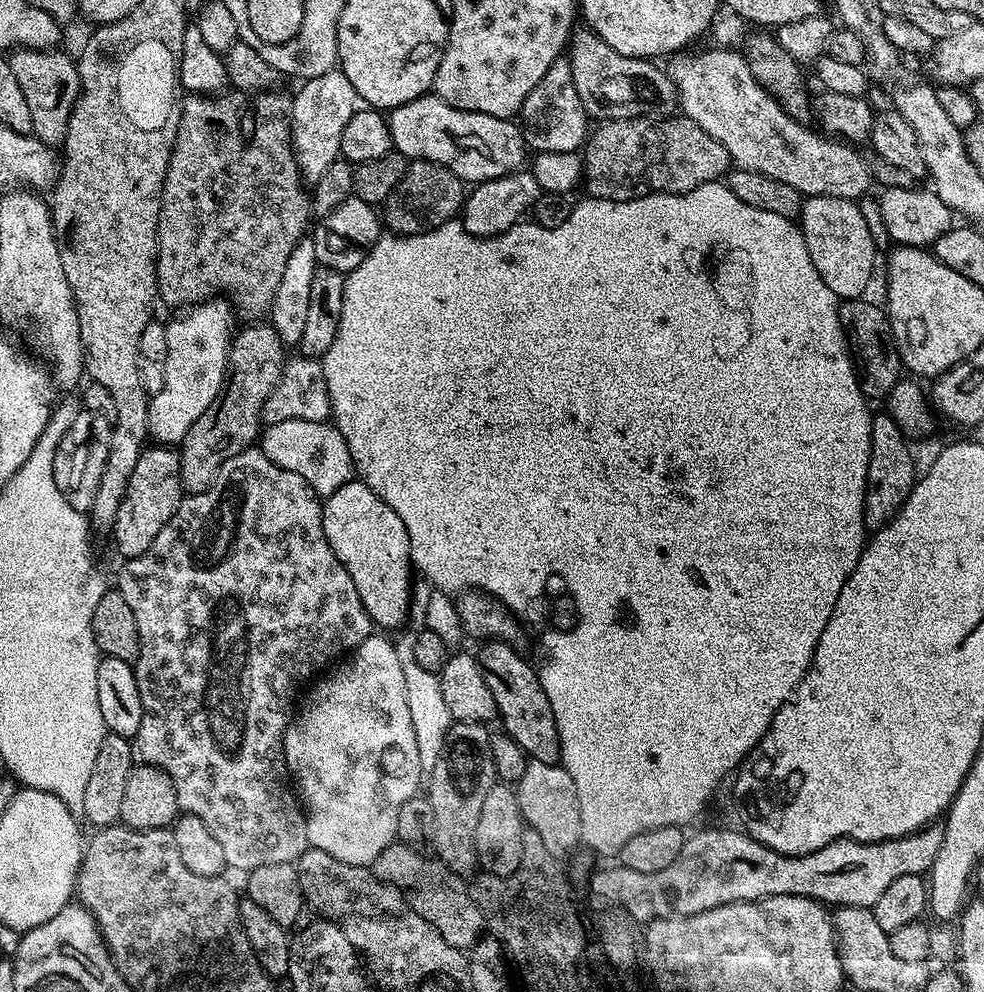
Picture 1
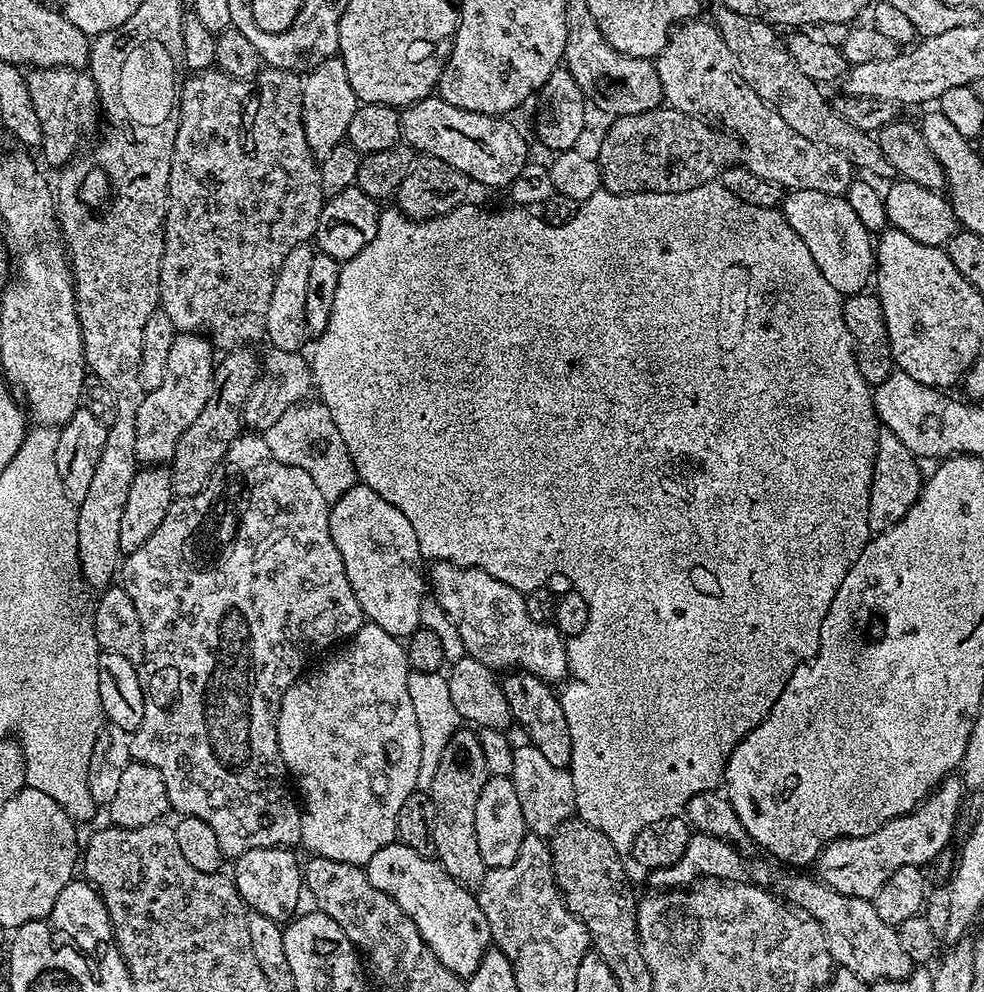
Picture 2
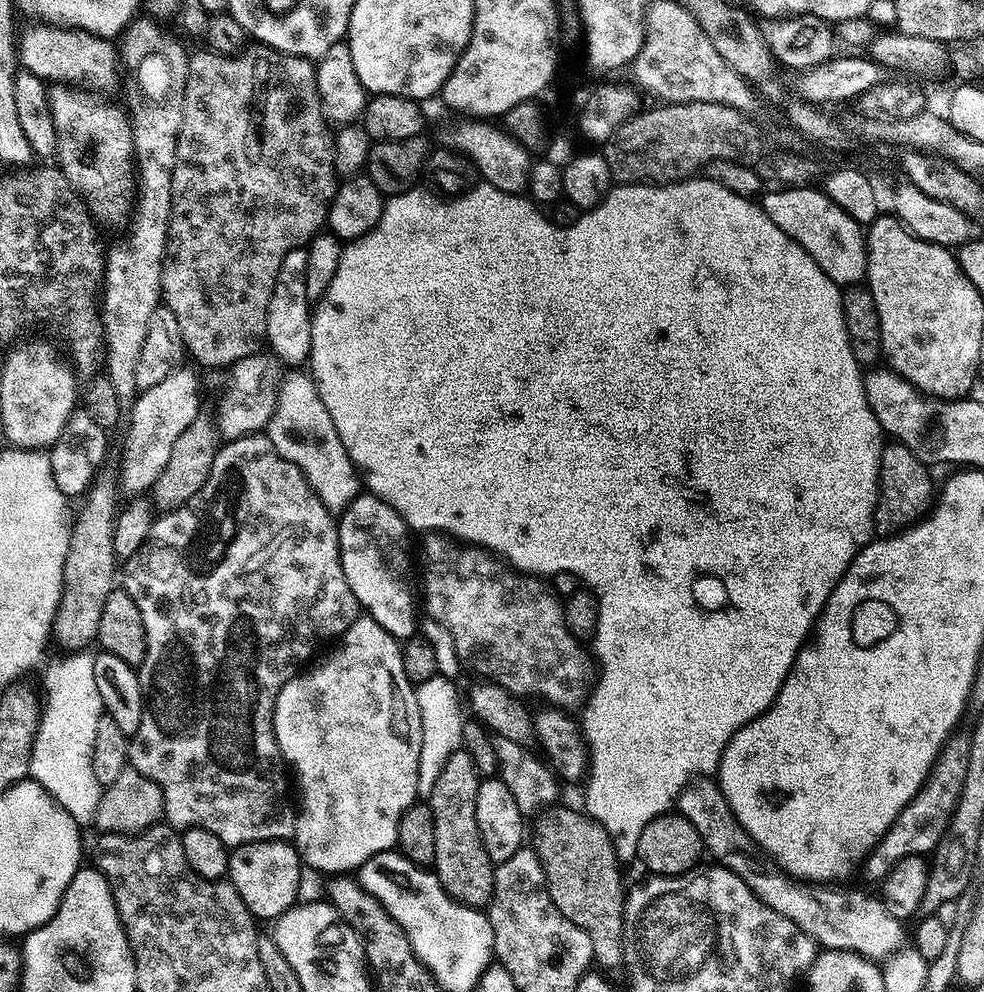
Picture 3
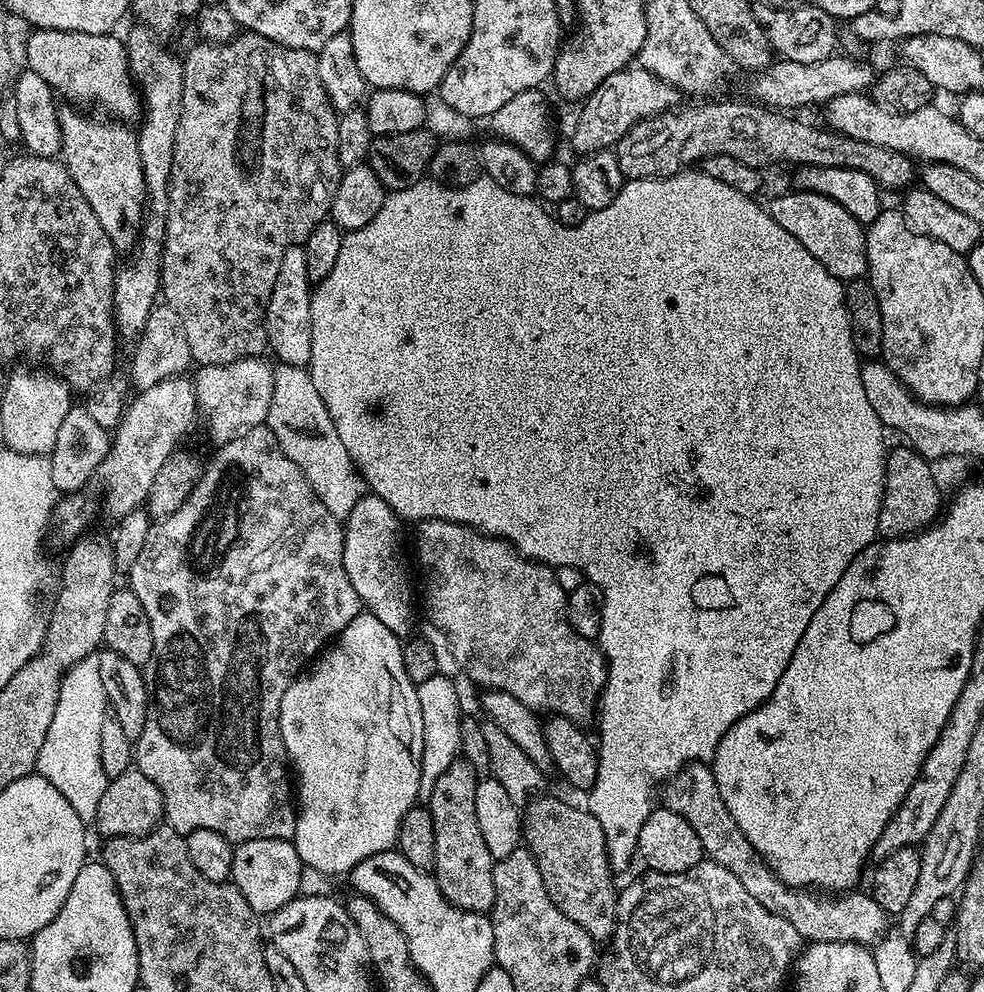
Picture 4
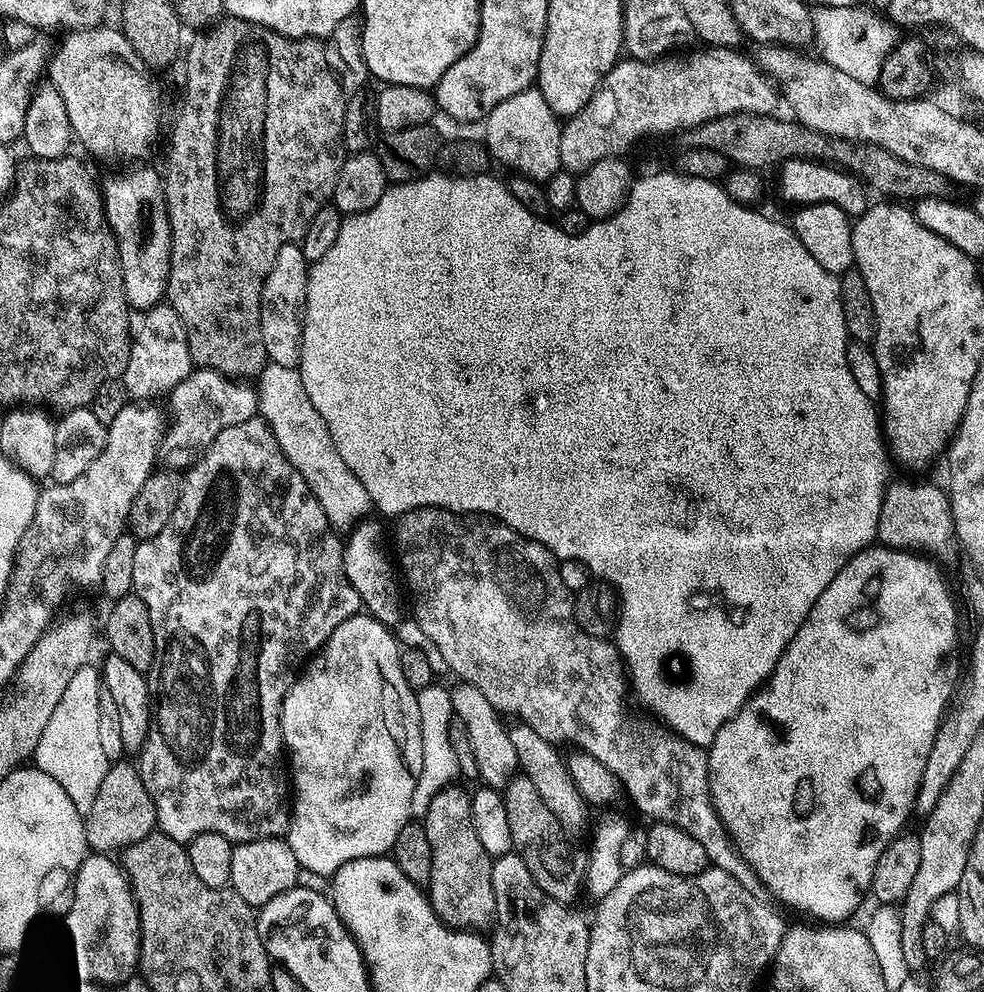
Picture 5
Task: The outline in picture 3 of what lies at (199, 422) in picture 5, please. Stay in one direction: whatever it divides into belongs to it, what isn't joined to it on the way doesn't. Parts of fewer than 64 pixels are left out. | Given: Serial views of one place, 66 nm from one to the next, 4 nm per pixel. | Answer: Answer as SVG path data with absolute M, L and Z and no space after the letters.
M261 350L231 365L231 372L228 393L220 404L220 416L218 415L218 427L225 441L260 434L267 429L280 398L280 385L286 377L286 365L277 356L272 355L271 351Z

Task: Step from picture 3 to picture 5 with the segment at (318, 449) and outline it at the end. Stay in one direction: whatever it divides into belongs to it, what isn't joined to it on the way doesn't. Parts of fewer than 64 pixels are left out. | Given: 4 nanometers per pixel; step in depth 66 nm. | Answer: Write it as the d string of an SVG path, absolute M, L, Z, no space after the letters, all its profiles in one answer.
M265 364L254 384L258 399L259 415L268 423L274 438L278 438L278 446L282 446L282 454L306 478L306 486L318 498L318 506L326 510L326 518L333 529L351 530L369 515L372 508L370 494L366 494L366 486L354 478L354 470L342 462L342 454L338 454L334 438L326 430L326 422L322 422L322 414L314 410L314 402L310 402L310 394L306 394L306 386L302 386L299 368Z

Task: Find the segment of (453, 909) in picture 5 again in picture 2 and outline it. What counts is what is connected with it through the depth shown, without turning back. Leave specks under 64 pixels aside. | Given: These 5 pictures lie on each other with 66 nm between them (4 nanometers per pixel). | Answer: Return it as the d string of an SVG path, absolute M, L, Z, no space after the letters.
M461 727L450 738L446 751L442 753L442 762L438 762L438 770L434 770L430 795L436 811L435 859L444 867L446 874L450 874L450 878L469 890L479 888L486 871L482 854L478 851L478 834L474 831L474 810L478 806L478 794L482 794L482 786L486 786L488 777L479 735L471 727Z

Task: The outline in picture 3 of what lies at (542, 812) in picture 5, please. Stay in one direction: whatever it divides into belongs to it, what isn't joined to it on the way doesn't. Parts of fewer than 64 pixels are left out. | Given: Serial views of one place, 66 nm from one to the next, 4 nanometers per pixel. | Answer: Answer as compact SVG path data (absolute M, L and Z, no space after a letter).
M551 807L536 820L534 847L548 879L548 893L554 906L558 906L574 926L590 934L593 961L604 970L616 968L626 960L626 883L620 877L622 862L616 857L616 848L603 826L583 811L560 807Z

